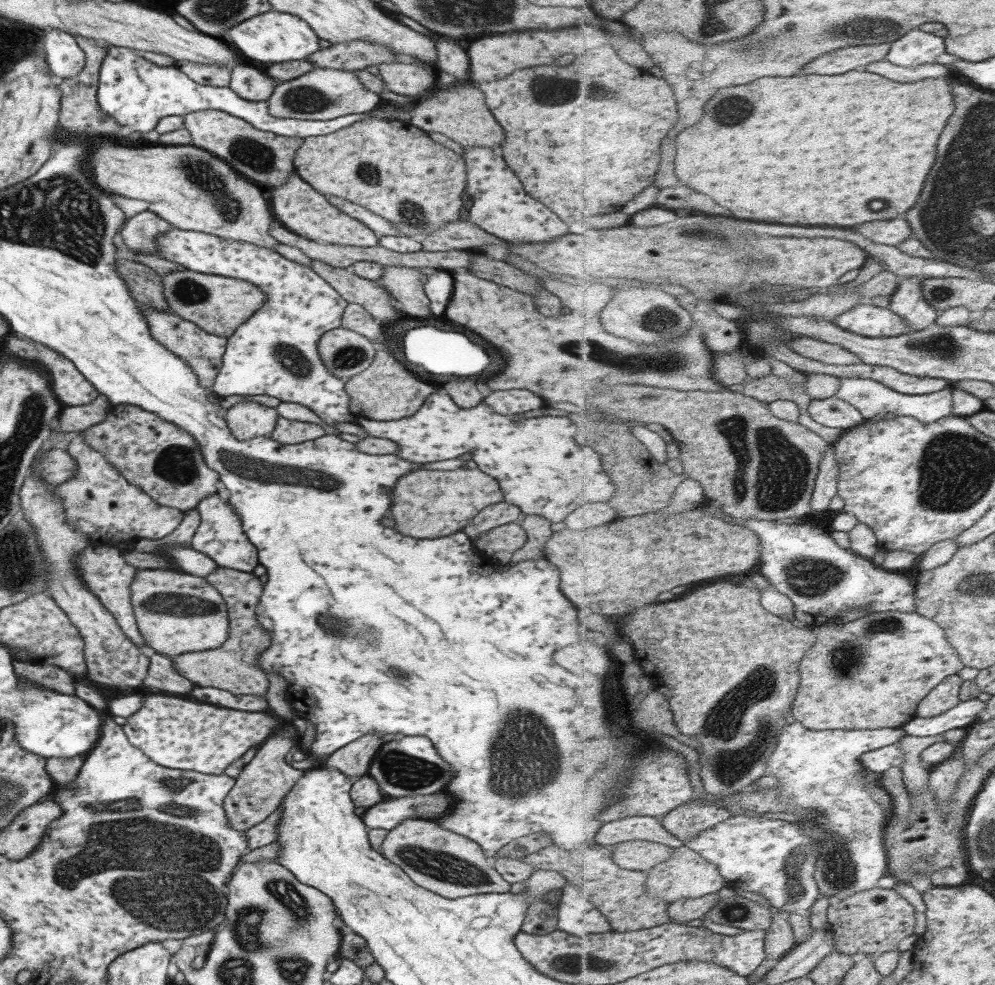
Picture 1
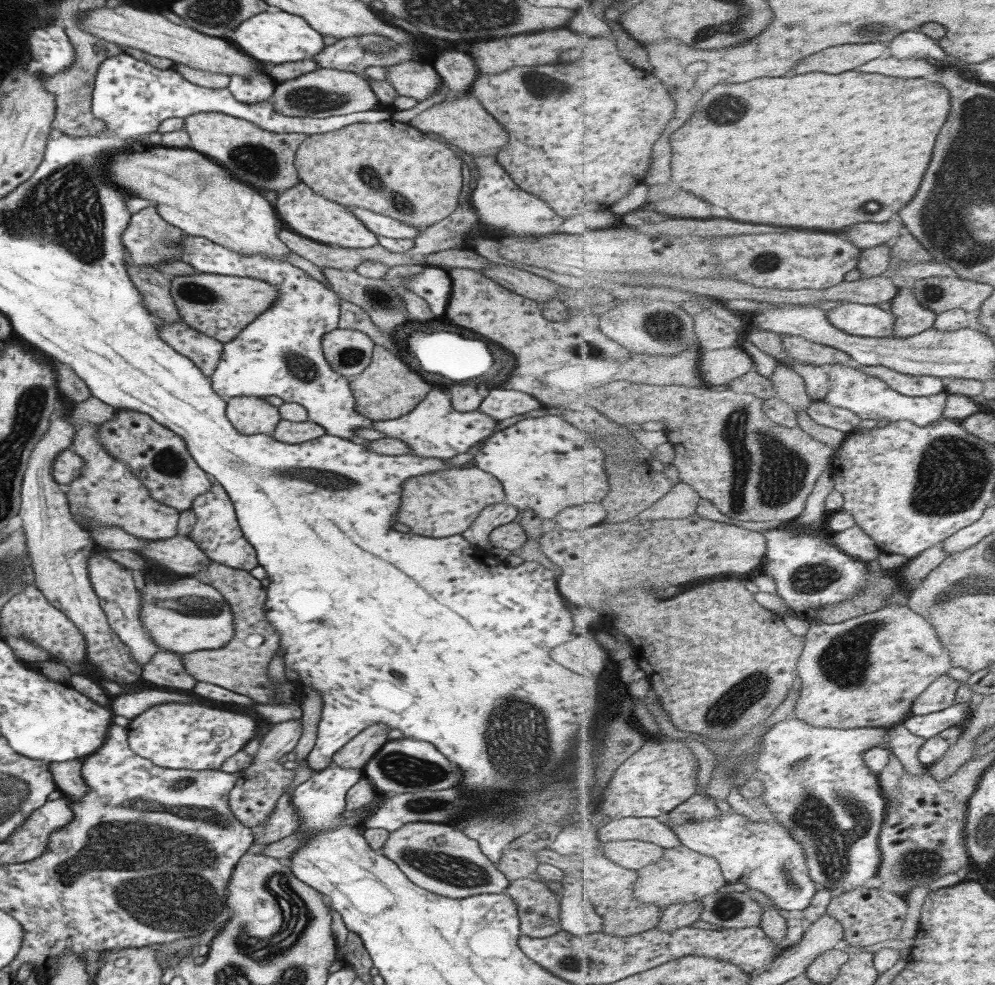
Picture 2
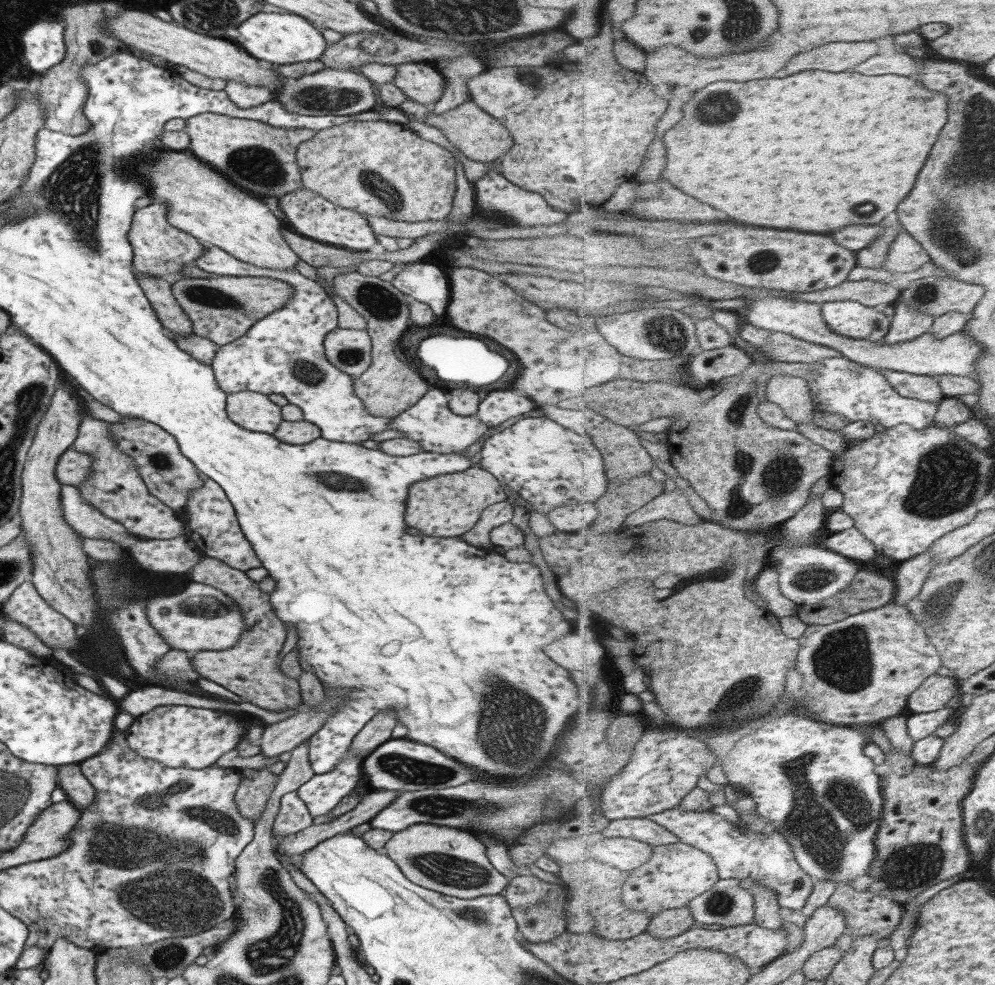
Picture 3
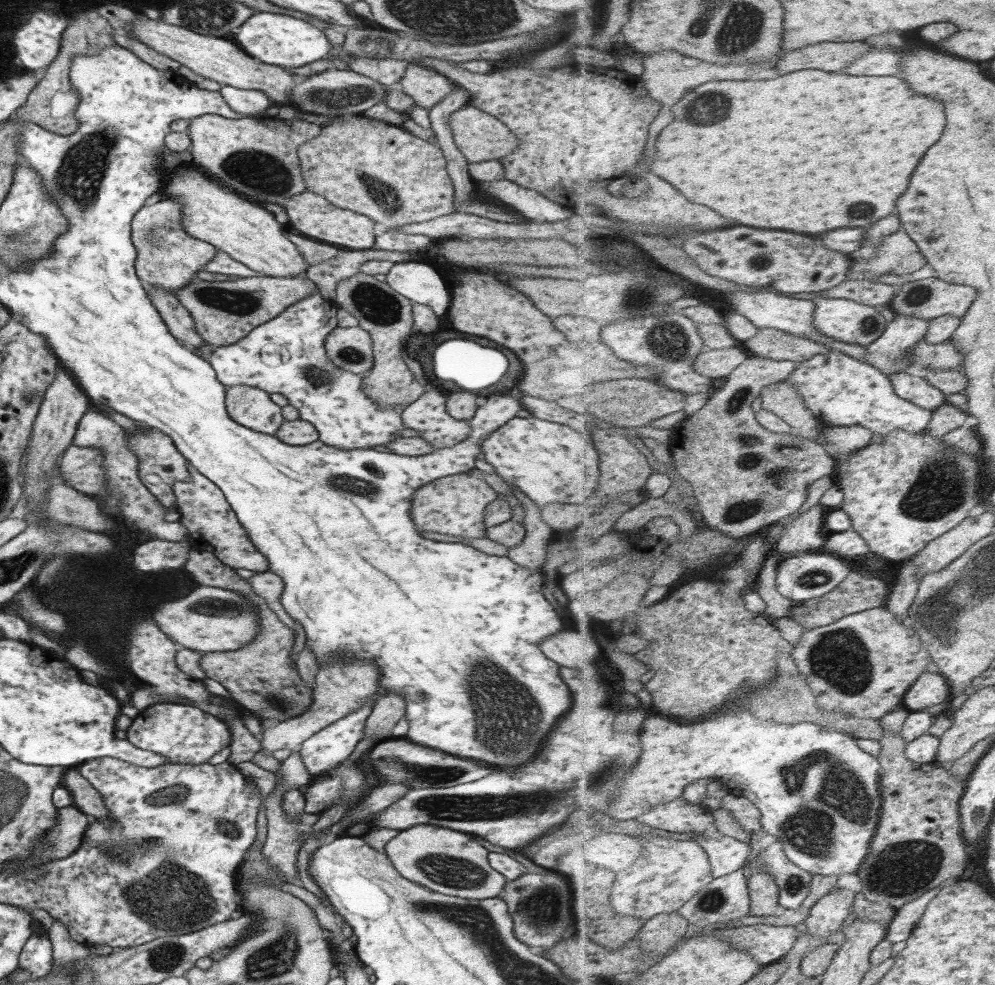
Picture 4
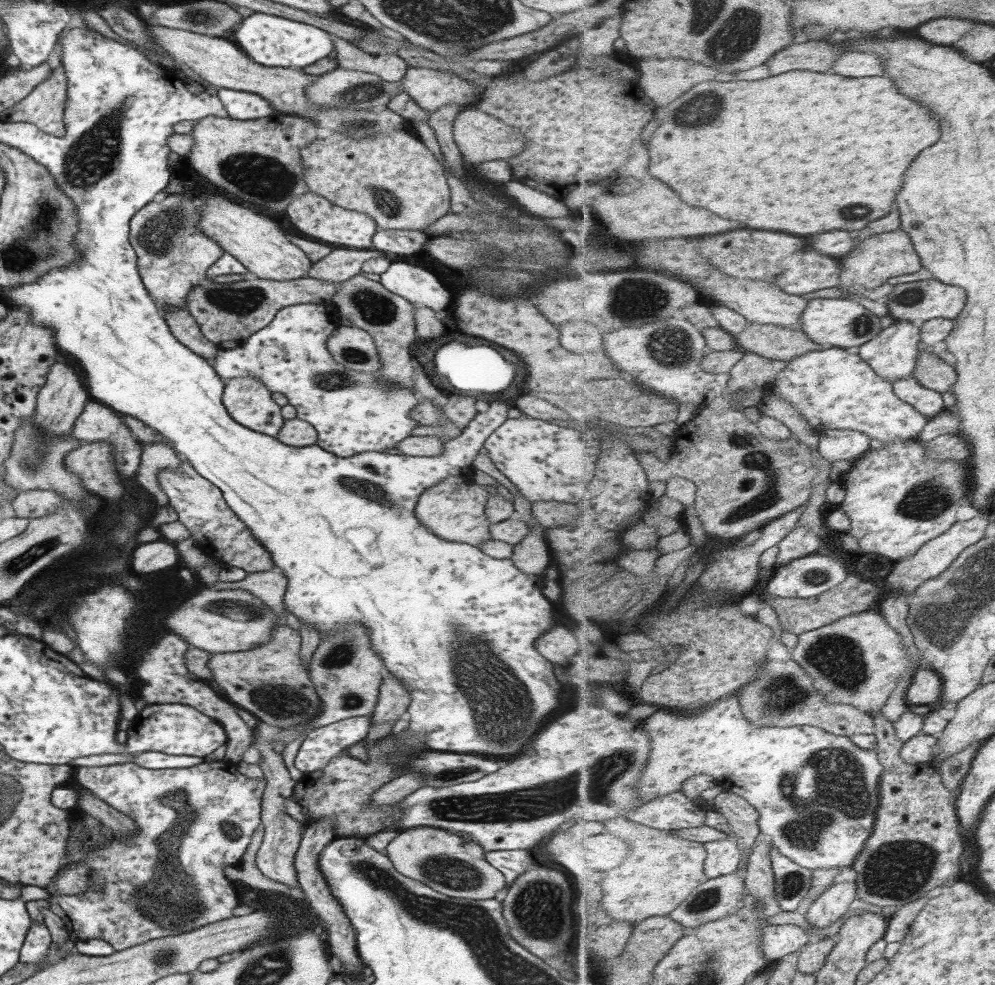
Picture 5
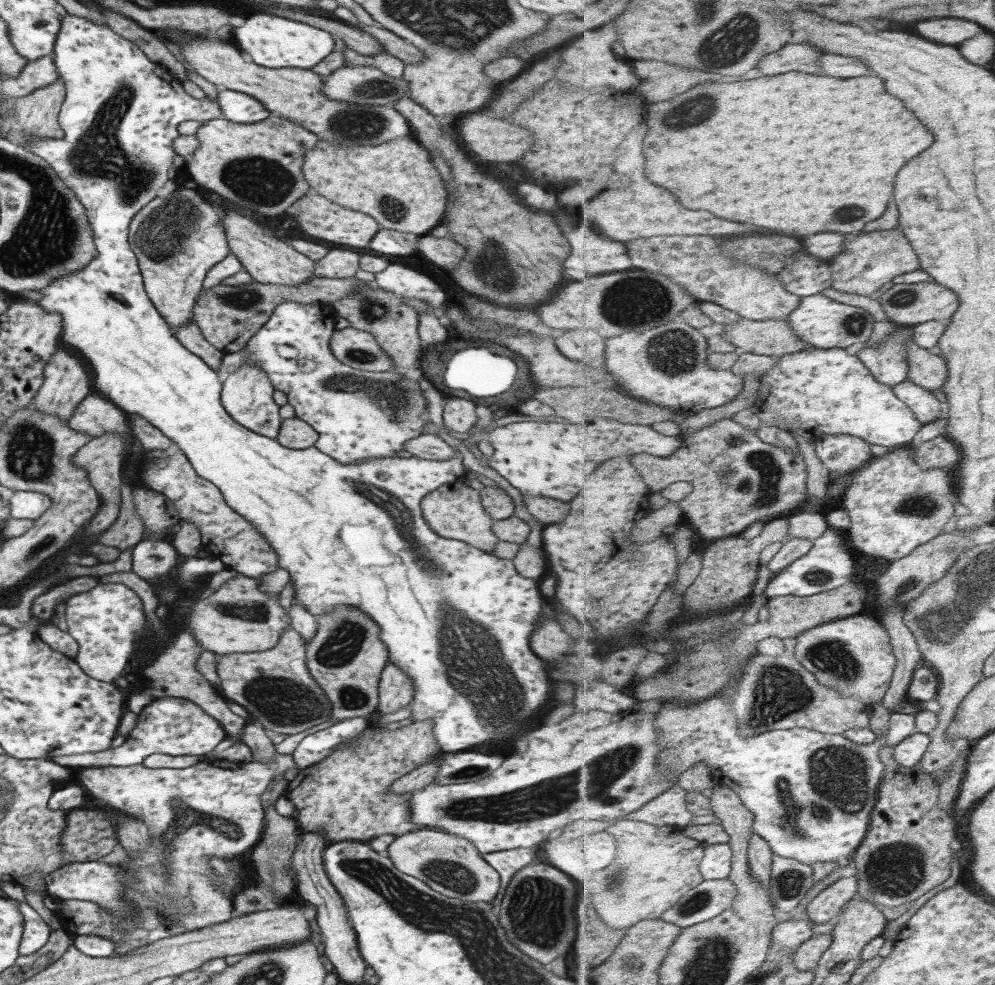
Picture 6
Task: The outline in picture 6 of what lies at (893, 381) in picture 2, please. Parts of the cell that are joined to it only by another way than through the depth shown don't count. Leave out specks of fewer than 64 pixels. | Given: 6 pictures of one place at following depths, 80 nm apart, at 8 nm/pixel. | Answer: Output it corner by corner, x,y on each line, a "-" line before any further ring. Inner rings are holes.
905,380
902,384
895,386
894,393
915,411
917,418
923,424
936,421
945,415
944,404
937,400
937,396
933,392
913,384
911,380

